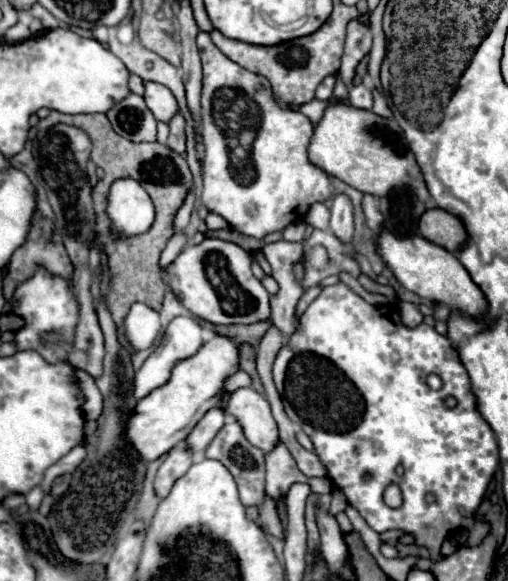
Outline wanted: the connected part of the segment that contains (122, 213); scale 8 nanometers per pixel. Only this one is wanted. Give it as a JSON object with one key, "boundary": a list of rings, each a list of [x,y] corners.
{"boundary":[[[132,178],[114,180],[108,192],[106,214],[114,236],[144,234],[154,222],[154,204],[140,182]]]}

